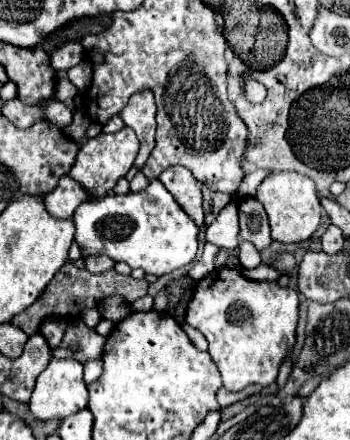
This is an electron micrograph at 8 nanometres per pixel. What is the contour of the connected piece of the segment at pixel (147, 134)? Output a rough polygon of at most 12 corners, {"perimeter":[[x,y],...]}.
{"perimeter":[[150,89],[126,103],[122,121],[140,139],[134,167],[142,169],[156,131],[156,103]]}

